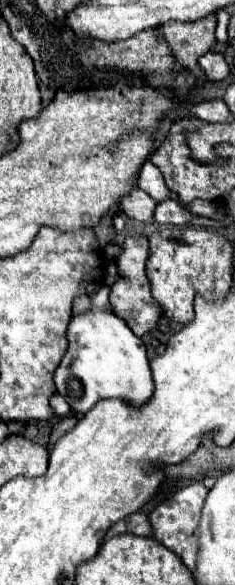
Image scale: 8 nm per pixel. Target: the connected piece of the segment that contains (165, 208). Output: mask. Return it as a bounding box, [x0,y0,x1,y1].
[154,199,194,225]

